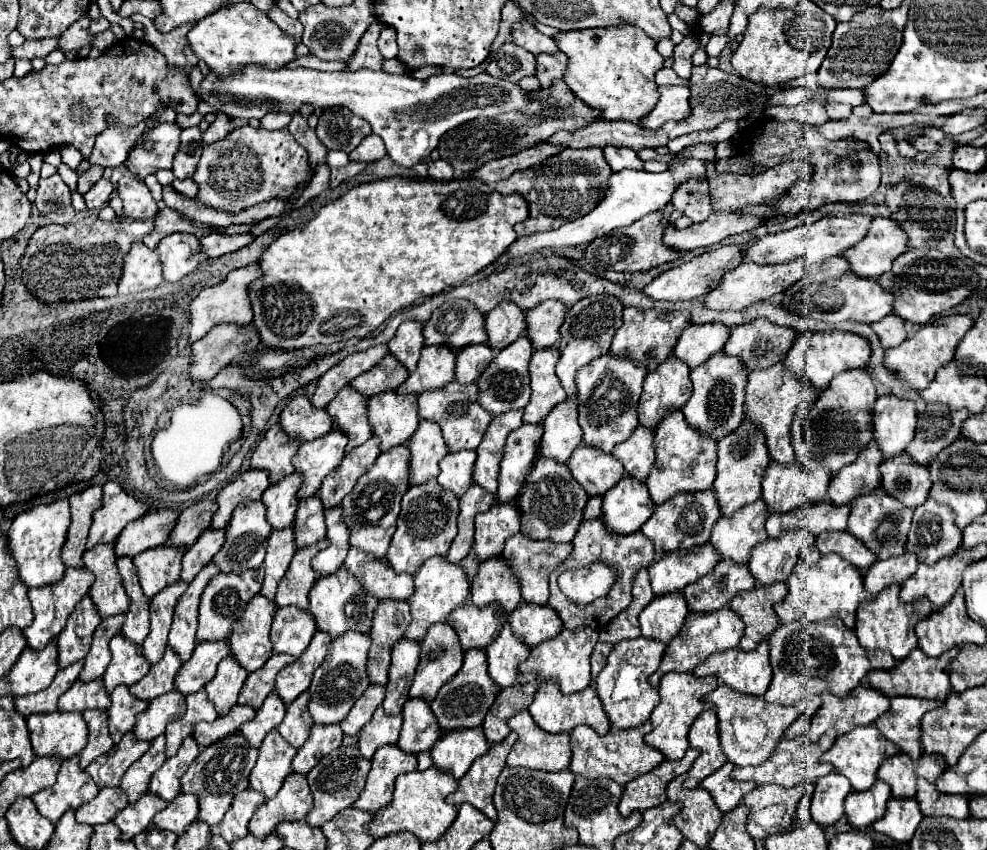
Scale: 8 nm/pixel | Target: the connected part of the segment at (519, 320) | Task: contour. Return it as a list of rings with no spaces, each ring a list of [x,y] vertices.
[[[501,302],[485,316],[485,330],[487,330],[487,344],[493,352],[507,348],[525,332],[525,312],[513,302]]]

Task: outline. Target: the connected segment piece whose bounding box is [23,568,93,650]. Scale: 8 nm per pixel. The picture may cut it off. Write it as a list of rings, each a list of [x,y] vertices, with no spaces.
[[[67,568],[61,582],[55,582],[55,584],[47,584],[47,586],[29,590],[29,600],[31,600],[31,606],[33,606],[35,620],[33,620],[33,624],[27,630],[23,630],[23,634],[25,634],[27,646],[31,650],[41,650],[47,642],[51,642],[53,638],[57,638],[57,634],[67,624],[67,618],[73,612],[75,604],[89,592],[91,584],[93,584],[93,576],[85,568],[81,568],[81,570]]]

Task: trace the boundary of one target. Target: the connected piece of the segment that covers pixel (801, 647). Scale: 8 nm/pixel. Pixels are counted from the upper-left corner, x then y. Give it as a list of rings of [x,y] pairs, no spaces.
[[[839,618],[823,622],[789,622],[781,624],[769,636],[769,654],[773,664],[773,680],[763,694],[765,702],[779,702],[793,706],[811,694],[833,694],[847,698],[853,688],[859,686],[861,678],[869,670],[891,670],[895,660],[883,650],[865,650],[853,630],[847,630]]]

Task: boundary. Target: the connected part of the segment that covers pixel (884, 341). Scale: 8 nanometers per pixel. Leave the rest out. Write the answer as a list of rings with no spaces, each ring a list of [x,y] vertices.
[[[889,314],[887,318],[881,318],[879,322],[871,324],[871,328],[879,336],[883,348],[899,346],[907,338],[907,330],[903,326],[903,320],[897,318],[897,316],[893,316],[893,314]]]

